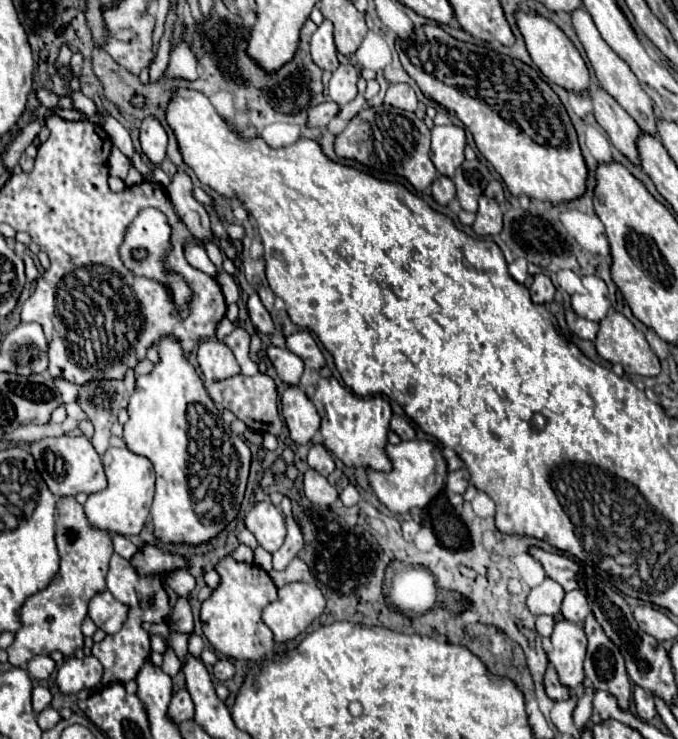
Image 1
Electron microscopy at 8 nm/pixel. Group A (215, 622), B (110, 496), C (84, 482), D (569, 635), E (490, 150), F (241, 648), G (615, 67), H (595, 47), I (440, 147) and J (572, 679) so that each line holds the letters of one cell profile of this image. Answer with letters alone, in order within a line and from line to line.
A F
B
C
D J
E
G H
I

